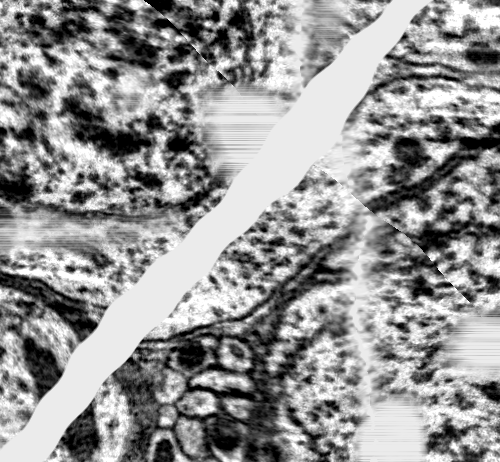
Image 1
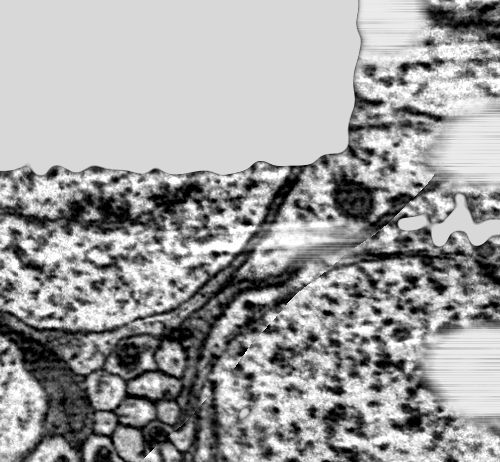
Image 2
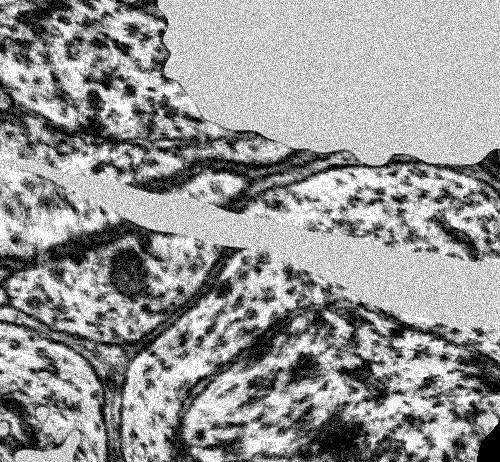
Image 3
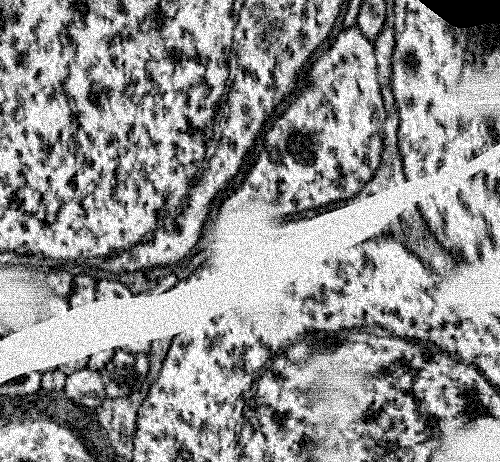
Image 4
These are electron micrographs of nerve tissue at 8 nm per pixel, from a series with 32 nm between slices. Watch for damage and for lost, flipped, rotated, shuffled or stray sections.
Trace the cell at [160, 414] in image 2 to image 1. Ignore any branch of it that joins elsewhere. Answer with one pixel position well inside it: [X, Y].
[240, 407]

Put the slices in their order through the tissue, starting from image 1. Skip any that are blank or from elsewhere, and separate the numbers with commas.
1, 4, 3, 2

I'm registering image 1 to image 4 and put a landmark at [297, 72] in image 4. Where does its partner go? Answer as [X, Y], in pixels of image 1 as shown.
[475, 156]

